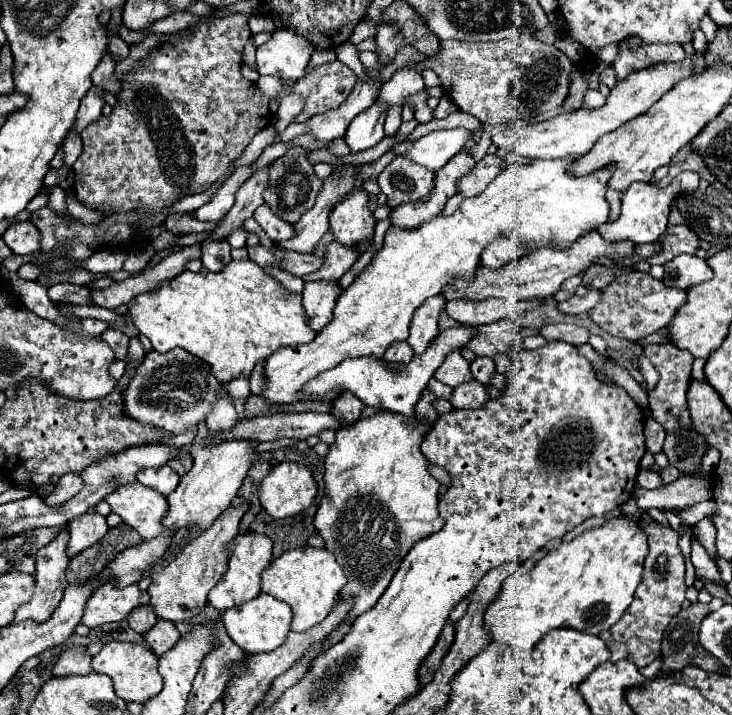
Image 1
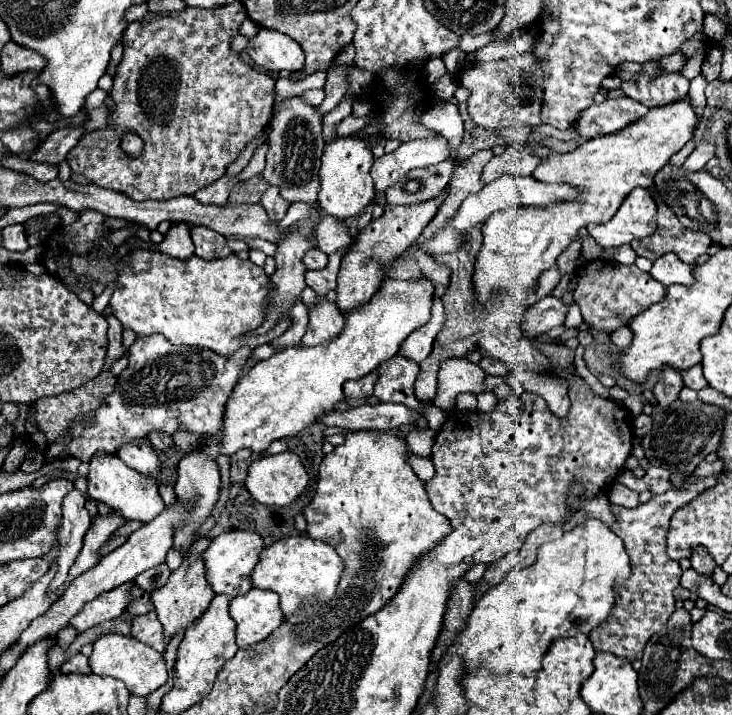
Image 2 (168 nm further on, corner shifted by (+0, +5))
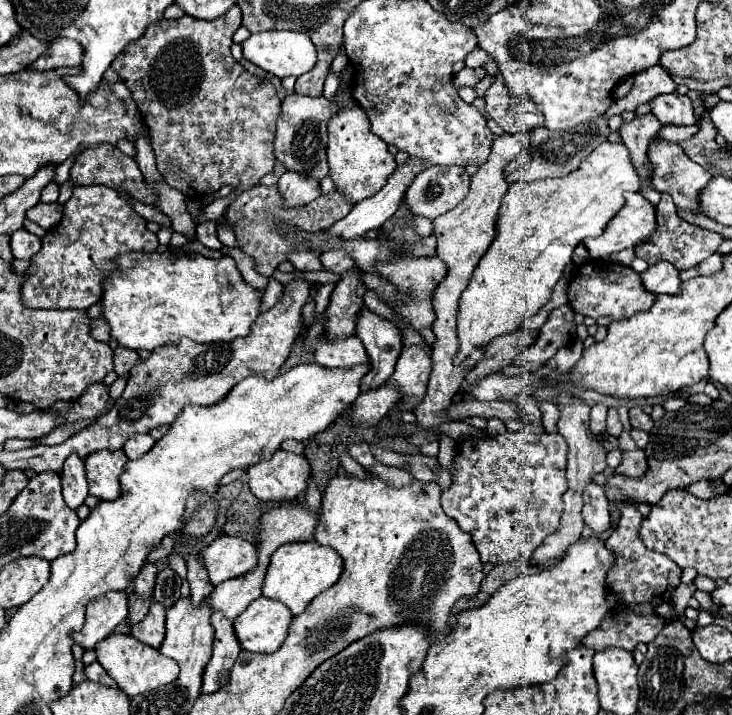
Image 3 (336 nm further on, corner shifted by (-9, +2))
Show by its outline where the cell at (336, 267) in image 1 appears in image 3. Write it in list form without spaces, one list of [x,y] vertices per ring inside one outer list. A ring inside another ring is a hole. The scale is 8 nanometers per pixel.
[[[324,283],[324,285],[318,285],[318,293],[316,293],[316,315],[320,315],[326,307],[328,307],[328,301],[330,301],[330,295],[334,291],[334,283]]]

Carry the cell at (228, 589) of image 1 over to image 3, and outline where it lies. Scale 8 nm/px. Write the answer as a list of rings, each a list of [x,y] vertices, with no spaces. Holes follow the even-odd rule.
[[[220,535],[200,551],[212,585],[246,575],[258,565],[258,547],[240,537]]]

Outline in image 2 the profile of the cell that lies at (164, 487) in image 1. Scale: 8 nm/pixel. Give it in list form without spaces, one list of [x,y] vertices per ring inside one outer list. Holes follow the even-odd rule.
[[[139,438],[139,440],[133,440],[133,442],[119,446],[117,456],[129,468],[133,468],[141,474],[153,474],[159,468],[159,458],[157,458],[157,454],[147,438]]]

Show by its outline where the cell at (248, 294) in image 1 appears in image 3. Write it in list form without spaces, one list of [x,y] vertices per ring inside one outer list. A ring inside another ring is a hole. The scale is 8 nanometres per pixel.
[[[152,251],[152,253],[124,253],[124,255],[118,255],[118,269],[114,269],[110,275],[108,275],[108,279],[106,279],[106,283],[104,283],[104,295],[102,295],[102,305],[104,305],[104,317],[106,317],[106,321],[108,321],[108,325],[110,325],[110,329],[112,329],[112,337],[114,339],[118,339],[118,343],[122,345],[122,347],[126,347],[126,349],[134,349],[134,351],[138,351],[138,349],[148,349],[148,351],[154,351],[156,347],[160,347],[160,345],[164,345],[164,343],[178,343],[182,337],[188,337],[188,339],[192,339],[192,341],[196,341],[196,343],[212,343],[212,341],[232,341],[232,339],[236,339],[236,337],[244,337],[244,335],[248,335],[248,331],[252,329],[252,323],[256,321],[256,317],[258,317],[258,313],[260,313],[260,291],[258,289],[254,289],[254,287],[250,287],[244,279],[242,279],[242,275],[240,275],[240,271],[236,269],[236,261],[232,259],[232,257],[220,257],[220,259],[210,259],[210,257],[204,257],[204,255],[200,255],[200,253],[196,253],[196,251],[164,251],[164,253],[158,253],[158,251]]]

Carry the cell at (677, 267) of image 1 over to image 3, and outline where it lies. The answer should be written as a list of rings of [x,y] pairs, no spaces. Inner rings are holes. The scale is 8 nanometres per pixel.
[[[660,261],[652,265],[648,271],[644,271],[642,281],[644,281],[644,287],[648,287],[648,291],[670,293],[670,295],[676,295],[682,285],[680,271],[672,267],[672,263],[666,263],[666,261]]]

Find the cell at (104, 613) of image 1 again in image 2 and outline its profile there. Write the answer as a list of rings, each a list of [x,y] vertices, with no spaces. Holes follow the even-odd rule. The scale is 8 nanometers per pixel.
[[[121,584],[109,592],[103,592],[95,600],[87,602],[83,606],[83,610],[75,618],[71,618],[69,626],[73,626],[77,630],[77,634],[81,634],[95,624],[121,616],[121,612],[129,604],[129,588],[131,588],[131,584]]]

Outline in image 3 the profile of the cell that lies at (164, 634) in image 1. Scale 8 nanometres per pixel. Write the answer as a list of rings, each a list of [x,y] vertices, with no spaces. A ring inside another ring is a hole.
[[[154,601],[150,605],[148,615],[138,625],[132,627],[132,635],[138,641],[142,641],[142,643],[146,643],[154,649],[160,649],[160,643],[164,641],[164,635],[166,635],[166,629],[164,629],[164,619],[166,617],[164,615],[166,615],[166,609],[160,603]]]

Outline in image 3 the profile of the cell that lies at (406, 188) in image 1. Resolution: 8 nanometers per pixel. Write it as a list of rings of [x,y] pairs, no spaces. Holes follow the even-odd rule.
[[[434,165],[422,171],[404,195],[404,205],[410,213],[436,219],[456,207],[468,193],[470,175],[464,167]]]

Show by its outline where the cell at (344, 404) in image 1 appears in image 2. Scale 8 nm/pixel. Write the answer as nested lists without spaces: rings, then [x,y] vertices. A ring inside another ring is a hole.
[[[371,372],[359,380],[349,380],[345,384],[345,402],[349,406],[363,406],[363,404],[377,404],[379,400],[375,400],[373,396],[373,386],[379,378],[379,372]]]

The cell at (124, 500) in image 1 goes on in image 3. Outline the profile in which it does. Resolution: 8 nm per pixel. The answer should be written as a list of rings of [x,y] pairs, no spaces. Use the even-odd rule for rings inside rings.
[[[94,451],[88,455],[84,461],[86,465],[86,475],[88,475],[88,485],[90,485],[90,495],[112,501],[122,495],[122,485],[120,485],[120,475],[124,473],[126,465],[126,455],[124,451]]]

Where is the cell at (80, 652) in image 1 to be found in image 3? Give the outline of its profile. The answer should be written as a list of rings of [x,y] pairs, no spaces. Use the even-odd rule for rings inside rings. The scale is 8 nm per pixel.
[[[98,661],[86,665],[84,673],[86,673],[86,679],[90,679],[90,681],[96,681],[96,683],[102,683],[102,685],[108,685],[108,687],[116,687],[116,681],[106,675],[106,671],[100,667]]]

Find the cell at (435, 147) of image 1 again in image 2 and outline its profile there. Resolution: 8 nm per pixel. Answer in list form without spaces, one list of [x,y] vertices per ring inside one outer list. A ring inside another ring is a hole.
[[[443,136],[433,140],[403,142],[395,152],[383,154],[371,166],[371,178],[375,182],[375,194],[383,194],[387,188],[401,182],[409,170],[427,168],[449,158],[449,146]]]

